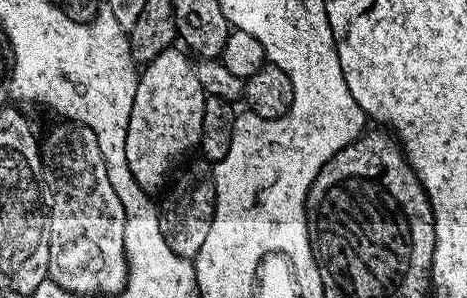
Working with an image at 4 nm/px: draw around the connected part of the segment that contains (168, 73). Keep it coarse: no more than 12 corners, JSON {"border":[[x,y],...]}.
{"border":[[165,49],[138,75],[128,167],[161,190],[201,142],[195,62]]}

